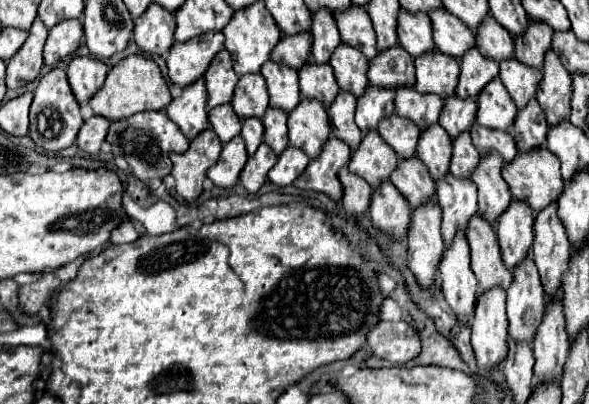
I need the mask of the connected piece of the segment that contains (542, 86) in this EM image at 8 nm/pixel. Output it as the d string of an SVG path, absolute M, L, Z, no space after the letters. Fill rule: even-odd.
M549 51L545 57L543 67L543 81L539 83L537 101L547 117L549 127L559 125L561 121L569 119L571 113L571 93L573 93L573 79L567 69L561 65L559 57Z

